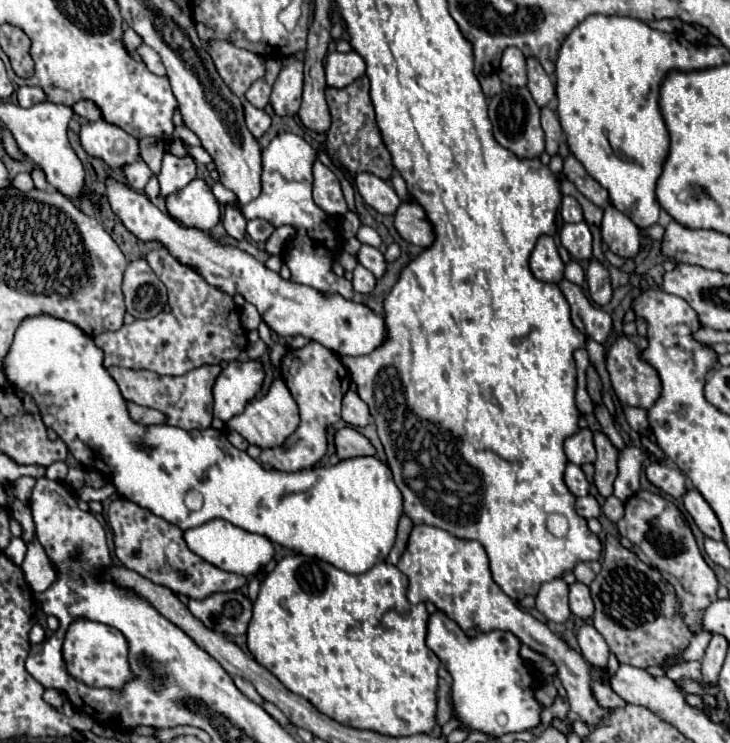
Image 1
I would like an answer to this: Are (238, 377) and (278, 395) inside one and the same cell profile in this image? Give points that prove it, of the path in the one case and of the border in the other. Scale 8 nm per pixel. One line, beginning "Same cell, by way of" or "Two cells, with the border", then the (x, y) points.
Two cells, with the border (226, 423), (232, 417), (243, 413), (246, 405), (252, 399), (259, 396)

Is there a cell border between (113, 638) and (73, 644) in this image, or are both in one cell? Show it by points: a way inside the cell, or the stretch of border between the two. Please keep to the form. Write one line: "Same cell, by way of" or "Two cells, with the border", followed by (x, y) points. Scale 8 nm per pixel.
Same cell, by way of (93, 636)

